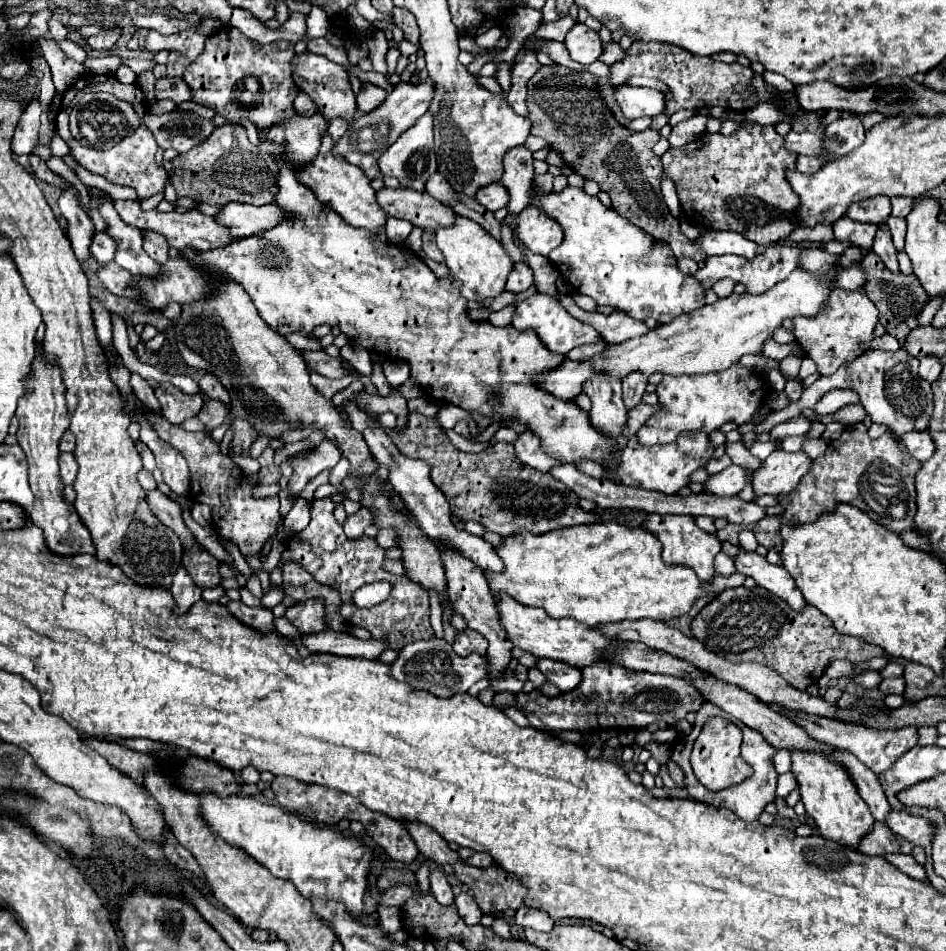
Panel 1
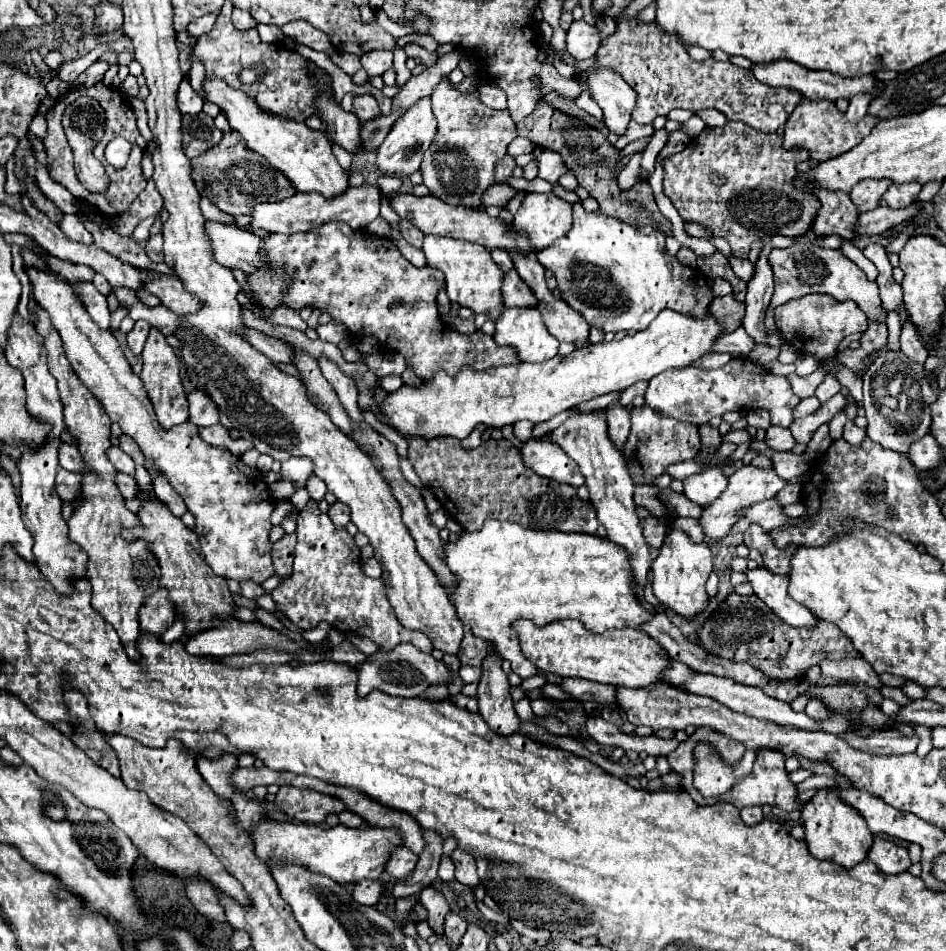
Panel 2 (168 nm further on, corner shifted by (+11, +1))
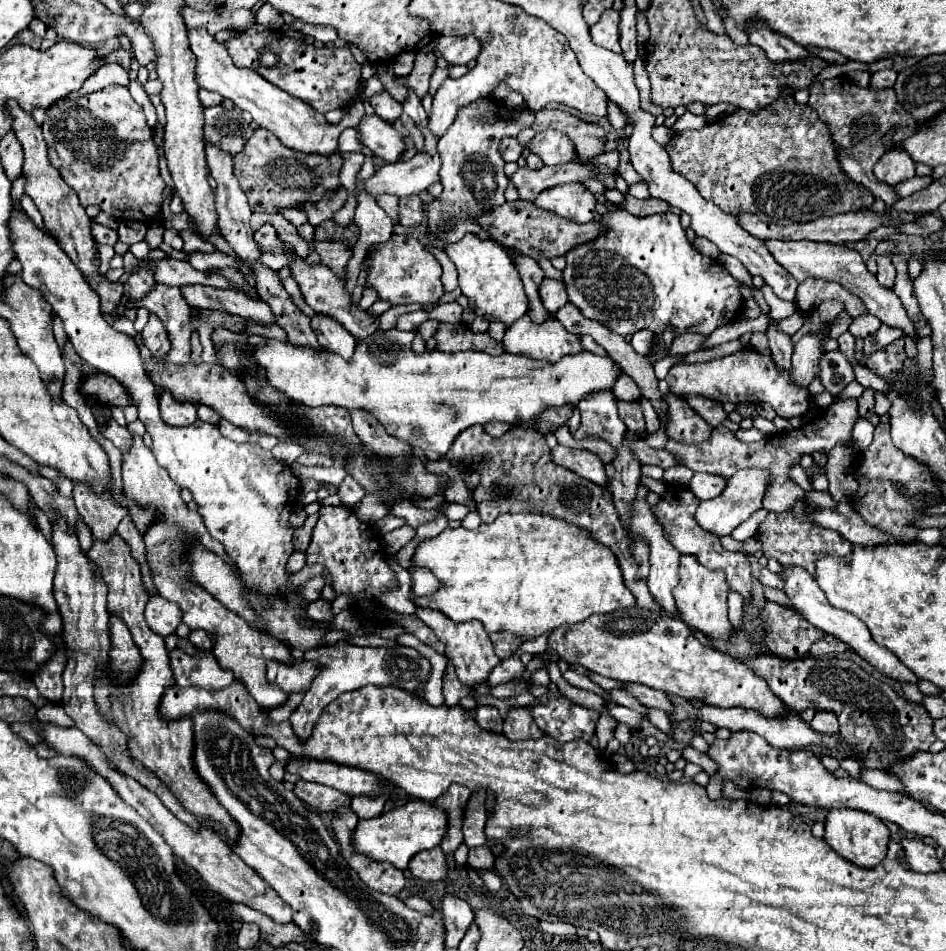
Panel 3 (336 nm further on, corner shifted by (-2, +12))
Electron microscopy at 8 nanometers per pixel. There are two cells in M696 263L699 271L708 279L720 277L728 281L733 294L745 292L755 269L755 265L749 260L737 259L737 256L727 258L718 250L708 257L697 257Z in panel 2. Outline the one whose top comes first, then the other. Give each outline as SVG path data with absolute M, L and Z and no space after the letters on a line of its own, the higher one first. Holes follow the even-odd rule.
M714 251L708 257L697 257L697 268L702 271L708 279L720 277L730 283L733 294L744 293L747 289L747 282L739 279L738 275L731 270L730 262L720 251Z
M730 256L728 261L733 273L738 275L739 279L742 279L743 282L749 282L753 278L755 265L749 260L737 259L737 256Z

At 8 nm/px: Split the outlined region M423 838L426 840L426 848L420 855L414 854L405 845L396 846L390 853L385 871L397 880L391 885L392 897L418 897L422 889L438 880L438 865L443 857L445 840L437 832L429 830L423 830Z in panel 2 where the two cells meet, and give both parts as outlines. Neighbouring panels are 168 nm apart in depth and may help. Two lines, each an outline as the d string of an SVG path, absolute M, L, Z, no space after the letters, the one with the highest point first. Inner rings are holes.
M423 830L423 838L426 840L425 851L419 855L417 866L409 877L397 881L391 885L390 894L394 898L418 897L422 889L436 883L438 865L443 857L443 843L445 840L437 832Z
M405 845L396 846L386 862L385 871L397 881L404 880L415 869L418 859L419 855L414 854Z

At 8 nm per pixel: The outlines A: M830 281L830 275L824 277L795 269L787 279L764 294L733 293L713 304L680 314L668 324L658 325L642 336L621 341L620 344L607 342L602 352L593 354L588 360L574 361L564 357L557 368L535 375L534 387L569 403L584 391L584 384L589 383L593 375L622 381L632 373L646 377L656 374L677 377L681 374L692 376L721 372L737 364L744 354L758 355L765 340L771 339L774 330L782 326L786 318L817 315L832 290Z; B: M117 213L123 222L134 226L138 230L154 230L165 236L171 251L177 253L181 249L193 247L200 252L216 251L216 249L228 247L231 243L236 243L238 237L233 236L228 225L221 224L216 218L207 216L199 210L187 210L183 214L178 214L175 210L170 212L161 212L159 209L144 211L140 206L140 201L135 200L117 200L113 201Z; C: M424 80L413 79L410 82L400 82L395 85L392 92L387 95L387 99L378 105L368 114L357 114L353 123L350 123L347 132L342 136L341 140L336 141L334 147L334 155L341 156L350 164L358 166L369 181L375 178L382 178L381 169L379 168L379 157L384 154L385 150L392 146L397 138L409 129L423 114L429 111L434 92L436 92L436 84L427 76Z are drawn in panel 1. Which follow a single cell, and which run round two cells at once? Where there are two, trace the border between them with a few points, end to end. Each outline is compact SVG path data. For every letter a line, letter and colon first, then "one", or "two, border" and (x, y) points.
A: one
B: one
C: one

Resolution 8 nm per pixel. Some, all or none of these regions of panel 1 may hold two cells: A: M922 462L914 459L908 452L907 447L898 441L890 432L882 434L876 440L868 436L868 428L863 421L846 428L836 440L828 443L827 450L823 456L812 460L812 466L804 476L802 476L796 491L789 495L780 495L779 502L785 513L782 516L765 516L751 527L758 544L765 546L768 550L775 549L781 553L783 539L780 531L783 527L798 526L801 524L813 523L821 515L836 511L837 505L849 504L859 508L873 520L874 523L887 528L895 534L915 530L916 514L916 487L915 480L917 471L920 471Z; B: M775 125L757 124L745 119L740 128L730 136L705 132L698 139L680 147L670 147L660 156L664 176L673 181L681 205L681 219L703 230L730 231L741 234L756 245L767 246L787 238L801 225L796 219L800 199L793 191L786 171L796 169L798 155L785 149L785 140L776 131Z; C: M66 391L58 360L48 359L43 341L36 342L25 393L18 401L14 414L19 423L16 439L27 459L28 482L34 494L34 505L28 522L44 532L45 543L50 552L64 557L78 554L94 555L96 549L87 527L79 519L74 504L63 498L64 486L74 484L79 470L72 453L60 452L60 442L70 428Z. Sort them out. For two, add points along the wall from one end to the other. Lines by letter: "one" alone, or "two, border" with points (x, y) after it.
A: one
B: one
C: two, border (60, 452), (58, 455), (59, 474), (65, 484)

